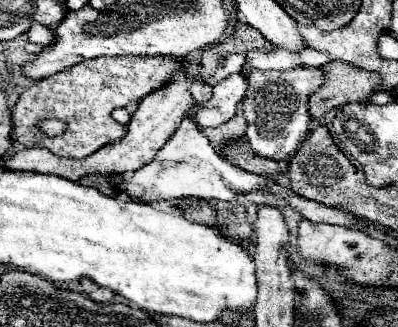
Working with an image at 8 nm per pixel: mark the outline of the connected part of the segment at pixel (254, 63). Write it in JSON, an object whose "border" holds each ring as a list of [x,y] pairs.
{"border":[[[278,48],[274,52],[248,52],[246,64],[258,70],[292,70],[296,66],[306,66],[306,64],[296,64],[296,54]]]}

